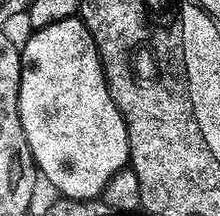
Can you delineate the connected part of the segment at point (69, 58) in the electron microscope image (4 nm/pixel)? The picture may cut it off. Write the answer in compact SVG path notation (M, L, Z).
M79 16L58 20L58 24L46 24L46 28L32 30L29 38L22 42L20 51L20 91L18 92L18 112L22 120L22 132L26 132L26 140L30 144L32 159L36 162L36 169L57 191L57 195L66 198L100 198L104 193L104 188L110 176L114 176L118 171L125 169L129 165L128 157L128 133L124 118L120 114L120 109L114 104L114 100L108 91L108 82L104 78L104 69L100 63L100 53L86 28L86 24Z

